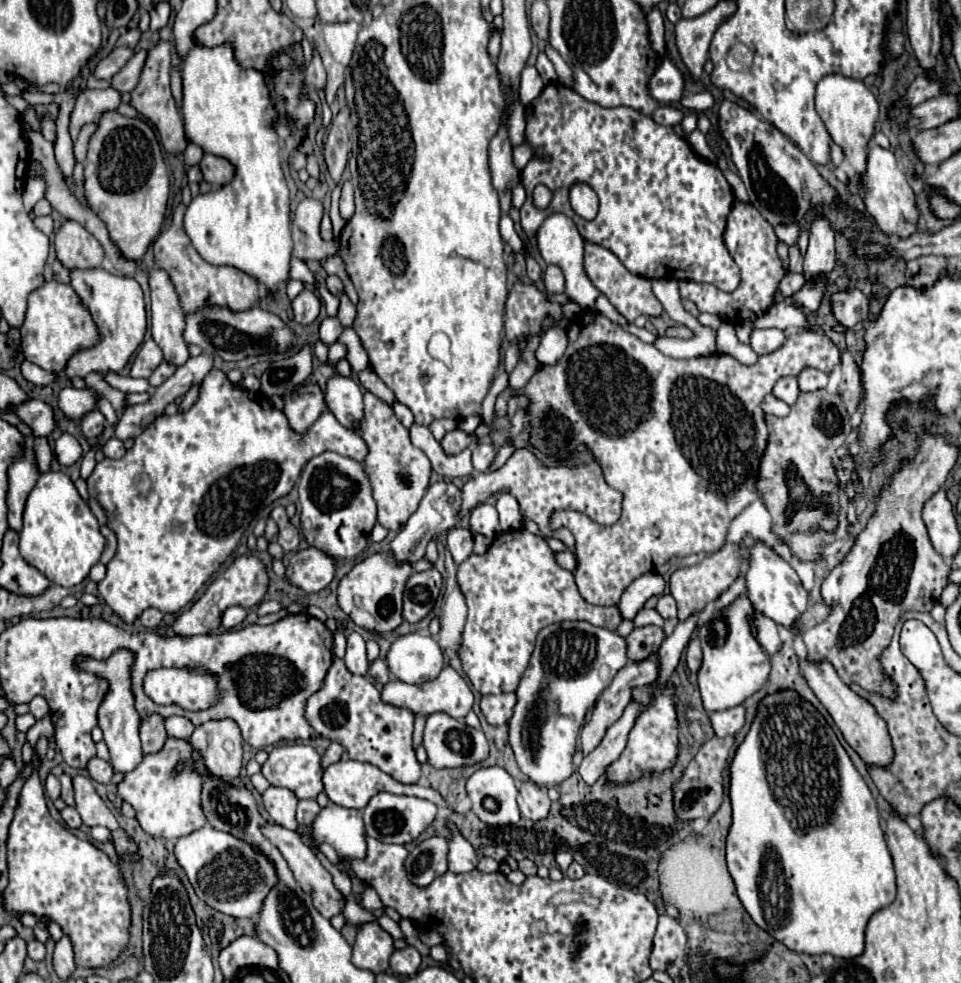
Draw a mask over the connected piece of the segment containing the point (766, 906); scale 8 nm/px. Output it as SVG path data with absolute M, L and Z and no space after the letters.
M785 689L777 691L773 695L765 695L759 701L757 715L751 723L749 733L745 735L743 743L737 747L735 757L729 765L729 797L731 797L731 807L733 807L733 823L729 827L727 835L727 865L729 873L737 885L737 895L745 907L745 911L751 915L751 919L765 929L769 935L773 935L777 941L787 945L791 951L797 953L809 953L809 955L821 955L821 953L831 953L835 957L851 959L855 955L863 953L863 933L869 917L887 907L896 897L896 875L891 863L891 853L885 843L885 835L879 823L879 813L877 813L877 803L871 797L869 787L865 785L863 777L855 769L853 761L849 759L847 751L839 743L835 731L829 727L829 723L823 719L823 715L813 707L811 701L803 699L797 691Z

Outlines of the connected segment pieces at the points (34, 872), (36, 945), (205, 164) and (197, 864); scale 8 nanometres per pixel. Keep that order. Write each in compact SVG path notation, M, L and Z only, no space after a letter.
M41 761L33 765L33 773L21 789L19 805L9 827L9 885L5 889L3 903L9 913L43 915L49 921L59 923L63 933L69 935L73 943L75 965L105 967L129 941L131 911L127 891L119 869L107 859L105 853L89 841L71 835L49 815L43 785L37 773L39 765Z
M37 939L29 941L29 943L27 943L27 955L29 955L33 961L41 961L41 959L45 957L45 945L43 945L41 941L37 941Z
M203 155L199 167L203 173L203 181L207 181L211 185L227 185L235 173L227 159L215 157L215 155Z
M205 825L191 835L179 837L175 843L175 857L187 873L197 897L225 915L257 915L267 891L271 889L271 883L275 883L275 869L271 863L267 863L267 859L263 859L263 855L251 851L251 845L243 843L241 839L217 831L211 825Z

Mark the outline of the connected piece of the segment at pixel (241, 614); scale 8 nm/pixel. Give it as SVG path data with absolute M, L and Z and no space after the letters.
M233 605L223 613L223 623L221 625L225 629L233 629L233 627L241 625L245 621L245 617L247 617L247 609L243 609L241 605Z

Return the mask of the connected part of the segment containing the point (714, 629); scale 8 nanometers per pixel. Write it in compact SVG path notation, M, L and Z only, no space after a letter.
M741 597L731 607L713 615L707 623L699 627L703 663L697 673L697 685L701 691L703 707L709 713L741 705L749 695L759 691L769 677L771 663L767 653L761 649L753 635L753 629L749 625L751 613L753 613L751 601L747 597Z

